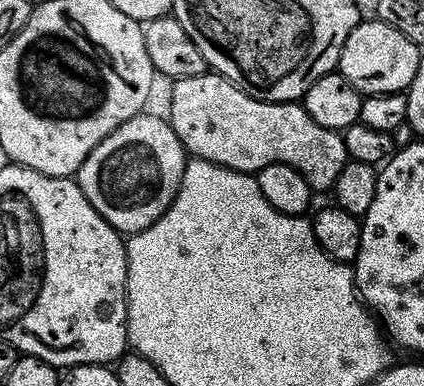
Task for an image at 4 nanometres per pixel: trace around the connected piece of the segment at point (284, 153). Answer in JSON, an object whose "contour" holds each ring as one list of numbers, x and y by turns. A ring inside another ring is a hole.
{"contour":[[216,72,179,78,172,86,167,121,193,158,252,175,267,168,267,164,287,164,307,180,314,192,332,191,333,181,350,161,340,133,315,124,300,101,264,102,252,98]]}

